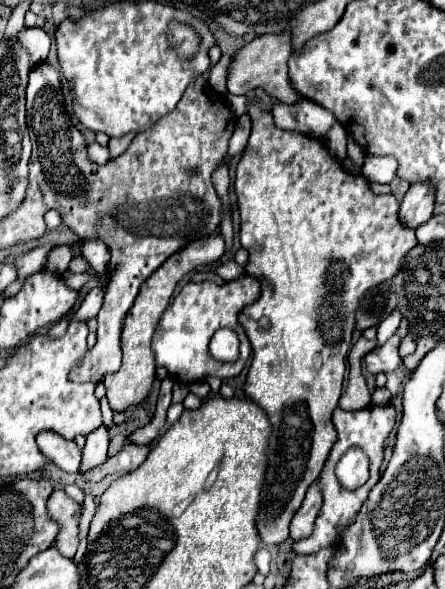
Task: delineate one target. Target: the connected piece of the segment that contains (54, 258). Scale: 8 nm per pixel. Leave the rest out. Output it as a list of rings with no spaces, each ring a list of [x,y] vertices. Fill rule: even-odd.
[[[59,246],[59,248],[53,248],[49,252],[45,270],[47,272],[55,272],[55,274],[63,274],[67,270],[69,262],[71,262],[71,250],[67,246]]]

